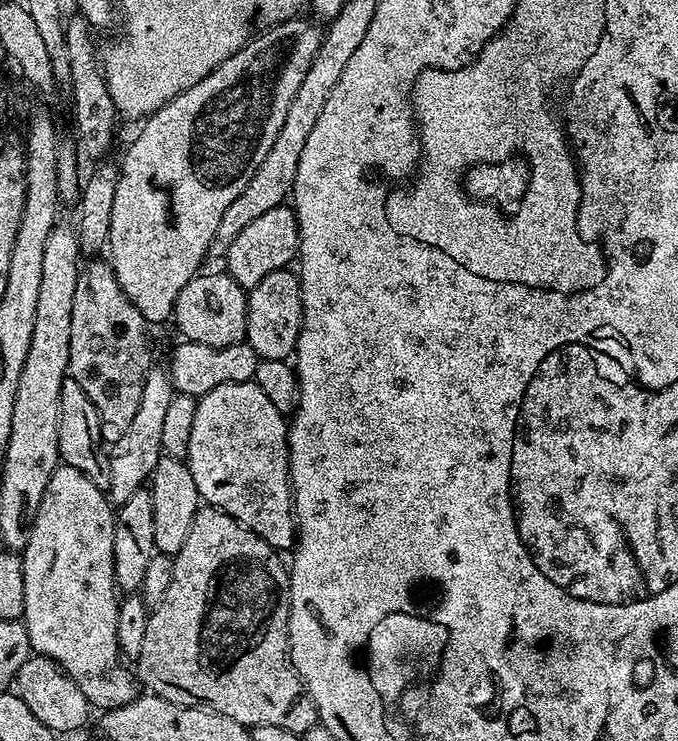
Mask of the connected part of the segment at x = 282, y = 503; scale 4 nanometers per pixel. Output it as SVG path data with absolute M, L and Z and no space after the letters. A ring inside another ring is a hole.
M255 381L220 384L197 399L186 457L201 501L209 508L230 514L230 518L261 536L274 550L291 549L298 531L292 507L292 479L288 473L288 425L285 413L268 400Z

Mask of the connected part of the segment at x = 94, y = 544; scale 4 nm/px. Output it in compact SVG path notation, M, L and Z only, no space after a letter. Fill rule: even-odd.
M61 463L46 482L42 506L30 530L30 542L22 550L26 606L22 623L28 631L33 653L49 656L86 694L93 709L107 710L126 706L138 695L138 680L133 669L123 664L118 642L120 600L114 578L114 526L116 514L105 489L94 486L82 470Z

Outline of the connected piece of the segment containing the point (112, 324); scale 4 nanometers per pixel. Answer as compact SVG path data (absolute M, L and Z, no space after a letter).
M104 258L93 259L88 265L85 263L78 278L78 286L74 290L74 310L70 314L68 376L78 382L86 398L94 402L101 425L105 429L113 428L117 434L127 432L130 422L134 422L138 402L142 399L142 386L146 386L148 371L154 367L147 330L149 331L143 314L129 302L122 286L118 286L111 263Z

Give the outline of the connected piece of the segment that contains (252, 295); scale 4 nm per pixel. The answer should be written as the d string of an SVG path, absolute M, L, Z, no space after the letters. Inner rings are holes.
M288 268L266 274L266 278L248 292L246 343L256 351L260 360L287 361L295 353L303 313L299 275Z

